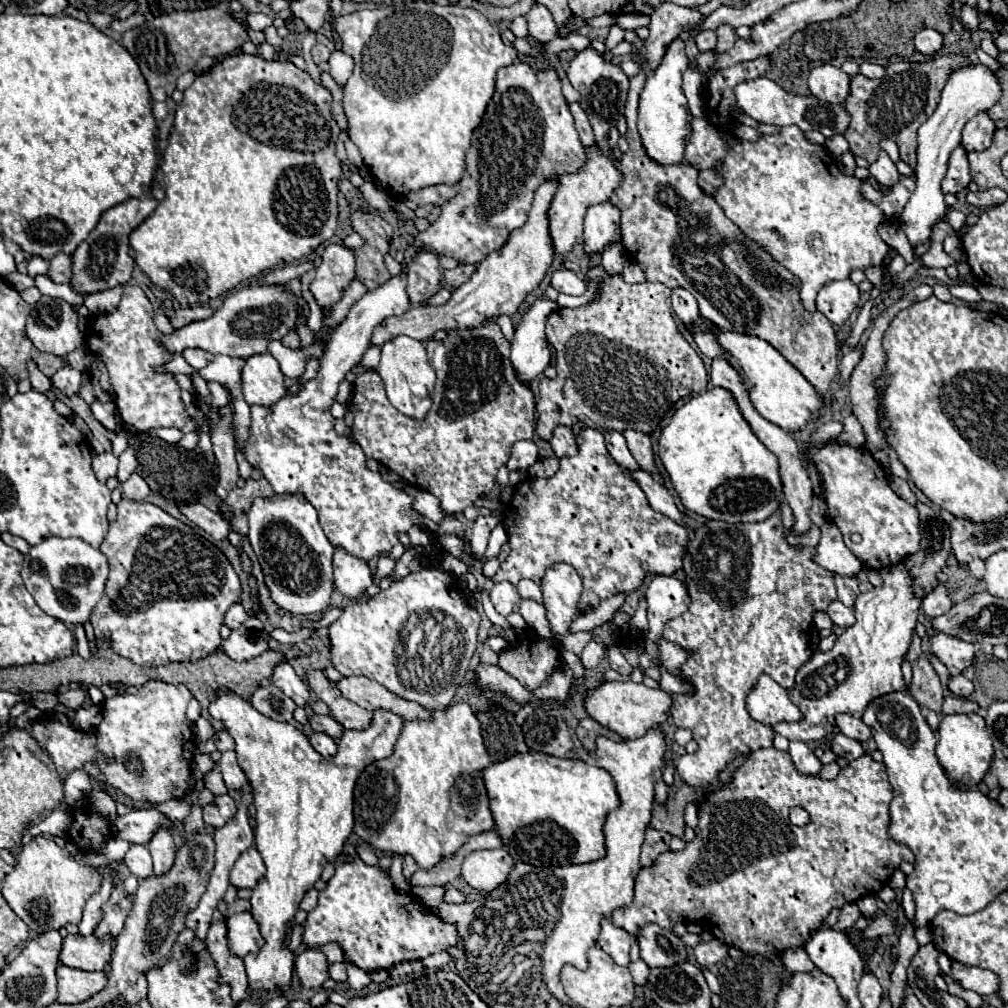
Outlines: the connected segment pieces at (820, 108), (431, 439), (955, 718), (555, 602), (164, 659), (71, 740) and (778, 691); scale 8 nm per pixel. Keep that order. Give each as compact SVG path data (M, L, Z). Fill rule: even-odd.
M765 76L739 84L735 88L735 96L737 96L737 104L743 108L743 112L761 124L775 124L775 126L795 124L803 132L817 130L825 138L833 138L837 134L845 134L845 130L849 128L849 122L851 122L847 110L841 104L829 104L829 102L823 102L823 100L811 96L811 94L803 96L803 94L789 92Z
M495 322L473 330L451 330L445 342L427 342L429 362L437 372L437 384L433 392L433 406L423 420L413 420L395 410L385 394L383 380L375 370L357 374L353 382L353 438L363 448L367 458L395 470L407 484L419 484L441 500L447 514L461 514L477 498L485 498L495 488L495 476L511 456L511 446L519 440L531 440L535 434L535 400L527 386L515 378L515 370L509 360L511 344L501 334Z
M951 714L941 720L939 726L939 742L937 742L937 758L945 768L947 776L959 784L975 786L989 772L993 760L993 742L987 734L985 720L979 714Z
M559 562L553 564L541 578L543 606L549 628L553 634L565 638L569 636L571 622L581 614L579 596L581 596L581 578L573 566Z
M121 498L121 502L117 504L117 520L109 526L109 532L101 544L101 550L103 550L103 554L107 554L107 558L111 562L111 572L109 572L109 580L105 586L105 594L103 594L99 606L95 608L95 614L91 614L91 626L95 628L95 638L109 638L109 642L111 642L109 648L115 654L129 658L131 662L135 662L139 666L161 666L161 664L171 664L171 662L197 662L221 648L219 628L223 626L225 612L229 610L229 606L241 600L241 582L239 582L237 572L225 558L225 554L213 542L209 542L207 538L197 534L191 526L175 520L173 516L169 516L167 512L163 512L161 508L157 508L149 502L131 502L127 498Z
M51 716L37 722L33 728L29 728L29 732L39 748L49 754L61 780L65 780L69 772L83 768L85 762L103 758L103 754L95 748L95 734L77 730L75 726L71 728L69 724L63 724Z
M763 674L747 698L749 714L767 726L777 722L799 722L803 714L791 702L789 692L771 676Z

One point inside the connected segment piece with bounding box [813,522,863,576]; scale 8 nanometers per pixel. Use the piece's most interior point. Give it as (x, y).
(831, 553)

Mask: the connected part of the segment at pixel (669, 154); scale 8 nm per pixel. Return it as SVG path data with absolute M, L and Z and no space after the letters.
M675 38L675 42L671 42L667 48L661 66L657 66L657 70L651 76L647 76L645 88L641 92L639 136L641 136L647 156L661 166L681 164L687 140L691 138L693 116L687 108L687 98L681 90L681 78L683 78L683 72L687 70L687 66L689 66L689 60L685 54L685 44L681 38Z

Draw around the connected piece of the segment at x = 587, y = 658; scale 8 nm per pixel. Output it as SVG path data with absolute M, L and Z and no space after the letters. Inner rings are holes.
M589 642L587 648L581 654L581 662L589 670L599 668L599 664L601 664L603 658L605 658L605 646L603 644L597 644L597 642Z

